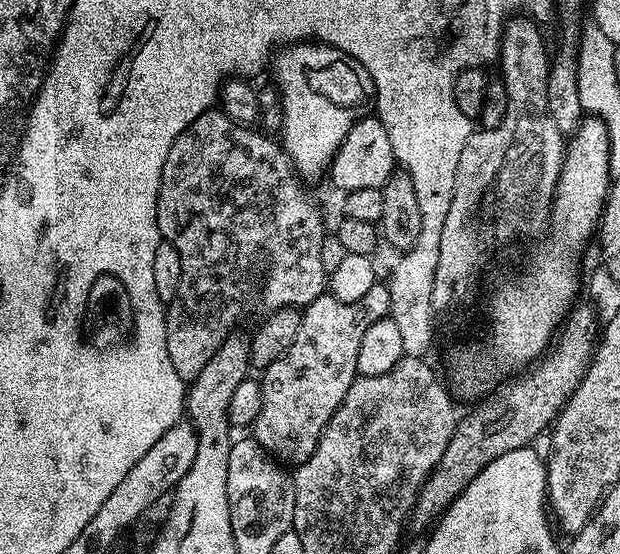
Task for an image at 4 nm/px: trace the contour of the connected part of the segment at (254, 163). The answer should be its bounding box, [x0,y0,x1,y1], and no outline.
[157,109,329,384]

